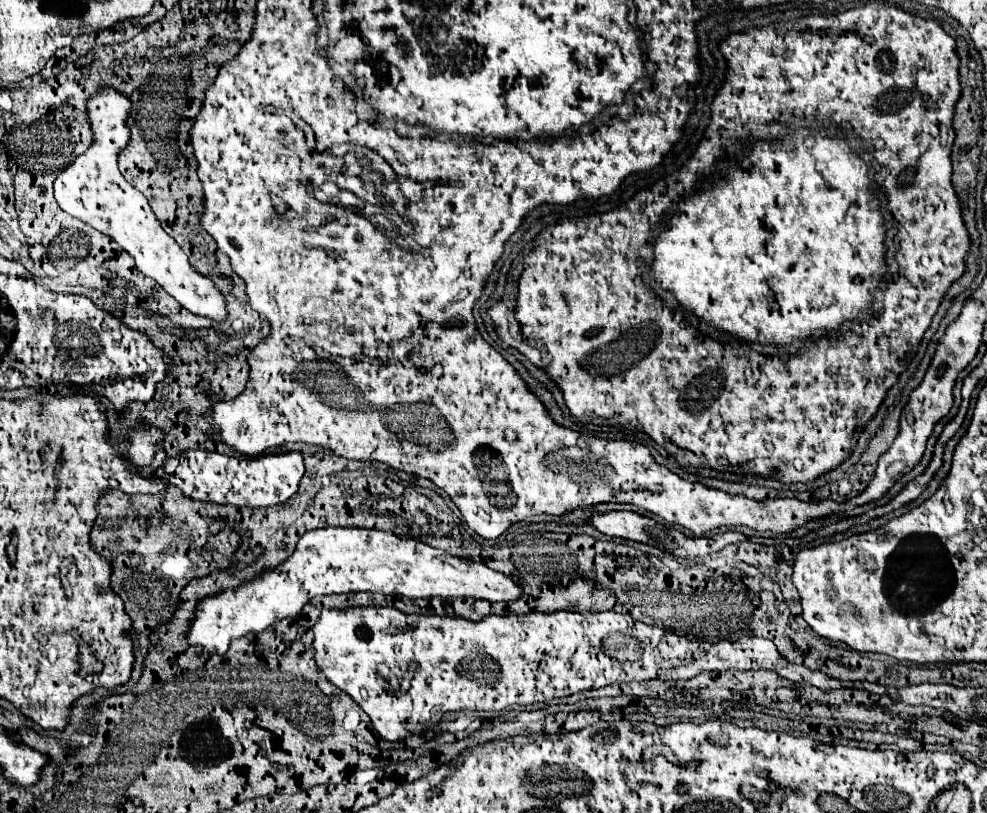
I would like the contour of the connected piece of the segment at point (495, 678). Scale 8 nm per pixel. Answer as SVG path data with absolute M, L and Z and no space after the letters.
M347 607L347 609L323 609L315 627L315 641L313 641L313 659L317 663L317 669L321 671L321 675L335 687L339 687L341 691L345 691L371 719L373 729L387 741L403 741L411 735L417 735L425 729L431 729L433 725L437 725L447 713L451 711L463 711L463 709L471 709L471 711L503 711L511 705L531 705L531 703L539 703L539 701L549 701L555 697L567 697L573 693L579 693L583 689L599 689L611 683L627 683L627 681L649 681L649 679L663 679L663 681L679 681L691 679L695 675L699 675L701 671L709 669L709 671L725 671L725 669L771 669L775 673L779 673L781 677L791 679L793 683L809 683L821 691L831 691L831 689L839 689L839 687L855 687L855 689L863 689L863 681L851 683L851 681L839 681L833 679L821 671L811 671L805 665L795 665L789 663L785 657L779 655L777 647L769 641L769 639L761 639L761 637L739 637L737 641L719 641L719 643L709 643L709 641L691 641L683 635L675 635L669 633L665 629L659 629L655 625L645 625L643 629L641 625L637 625L637 621L633 621L631 615L619 615L619 613L569 613L569 611L555 611L551 615L545 613L529 613L529 615L487 615L481 621L469 621L465 617L441 617L441 615L405 615L401 611L397 611L395 607Z

